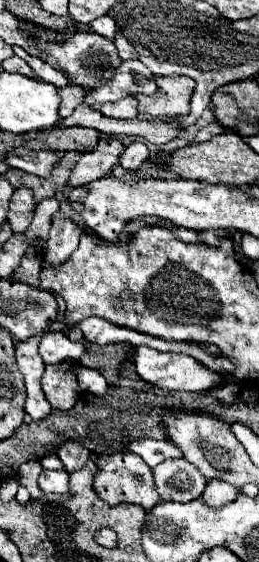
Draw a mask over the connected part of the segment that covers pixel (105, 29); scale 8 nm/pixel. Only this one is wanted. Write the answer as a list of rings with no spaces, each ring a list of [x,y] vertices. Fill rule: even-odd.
[[[102,16],[102,18],[94,20],[90,26],[92,26],[94,32],[98,32],[98,34],[110,38],[110,40],[112,40],[114,34],[116,34],[116,24],[114,24],[114,20],[112,20],[110,16]]]

